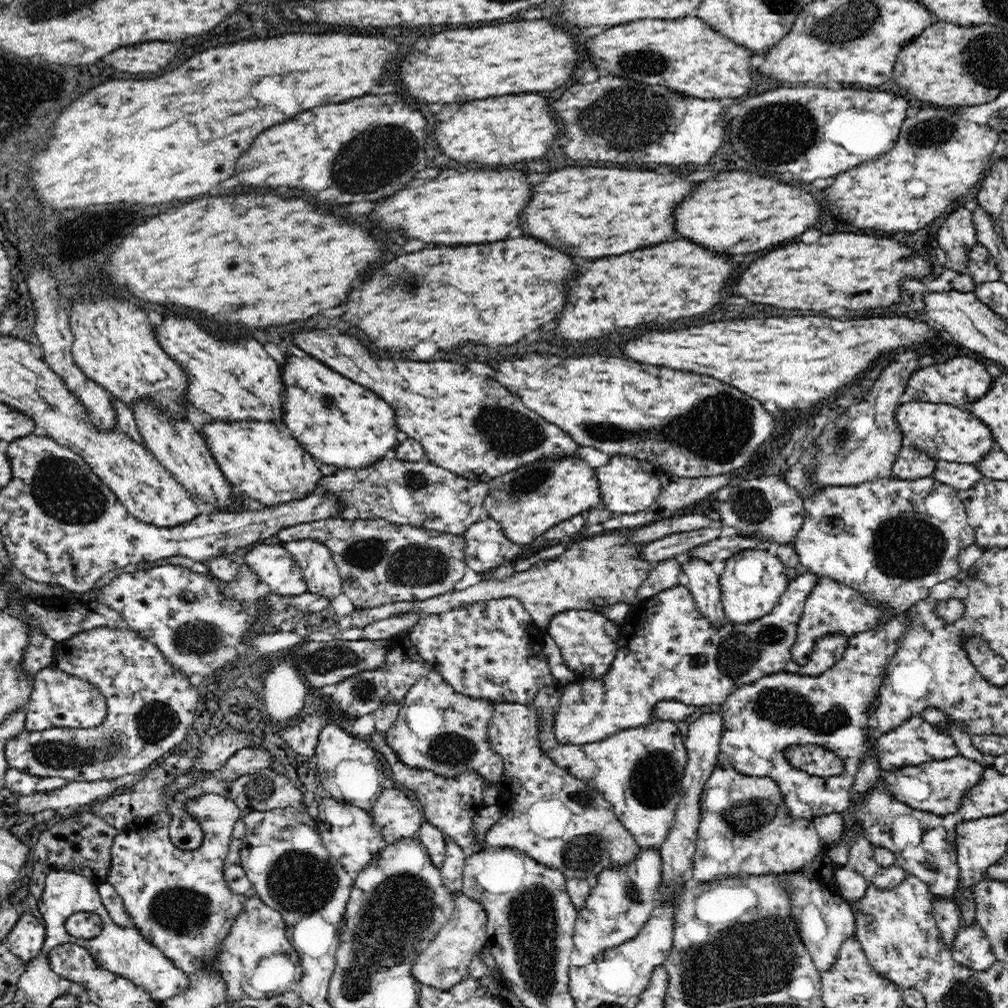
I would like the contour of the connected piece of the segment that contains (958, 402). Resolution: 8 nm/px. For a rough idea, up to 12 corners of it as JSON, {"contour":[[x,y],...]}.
{"contour":[[972,358],[925,361],[907,393],[914,401],[967,408],[998,370]]}

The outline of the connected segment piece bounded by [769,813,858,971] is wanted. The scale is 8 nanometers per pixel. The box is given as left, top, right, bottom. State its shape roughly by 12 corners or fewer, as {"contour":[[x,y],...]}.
{"contour":[[843,813],[815,817],[820,847],[796,870],[770,872],[819,971],[858,930],[839,892]]}

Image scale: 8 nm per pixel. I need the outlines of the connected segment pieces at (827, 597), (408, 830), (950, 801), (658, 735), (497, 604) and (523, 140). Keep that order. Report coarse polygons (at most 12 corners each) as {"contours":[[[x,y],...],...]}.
{"contours":[[[822,577],[808,597],[792,655],[809,662],[820,634],[876,627],[880,609]],[[385,789],[371,815],[388,843],[415,837],[424,823],[416,801]],[[963,756],[883,770],[895,801],[956,812],[984,766]],[[673,721],[544,750],[639,846],[661,846],[688,764]],[[516,595],[420,616],[412,642],[457,692],[529,706],[549,631]],[[542,96],[442,106],[432,130],[458,164],[540,158],[559,129]]]}

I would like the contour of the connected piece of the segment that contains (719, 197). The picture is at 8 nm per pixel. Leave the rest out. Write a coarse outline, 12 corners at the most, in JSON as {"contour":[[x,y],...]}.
{"contour":[[746,172],[700,182],[674,230],[716,256],[800,236],[816,200]]}

